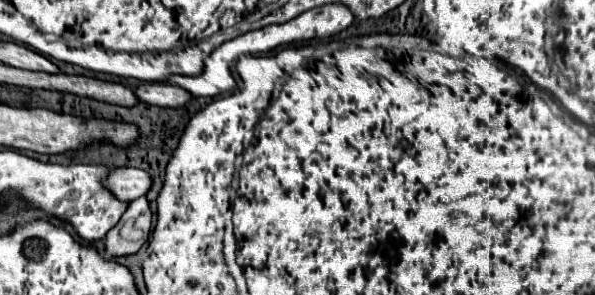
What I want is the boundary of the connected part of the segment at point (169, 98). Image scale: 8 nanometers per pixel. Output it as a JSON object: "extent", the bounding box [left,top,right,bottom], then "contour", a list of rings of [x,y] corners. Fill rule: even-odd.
{"extent":[133,83,191,107],"contour":[[[141,83],[133,89],[133,93],[139,101],[157,107],[177,107],[177,105],[185,105],[191,99],[189,93],[169,83]]]}

